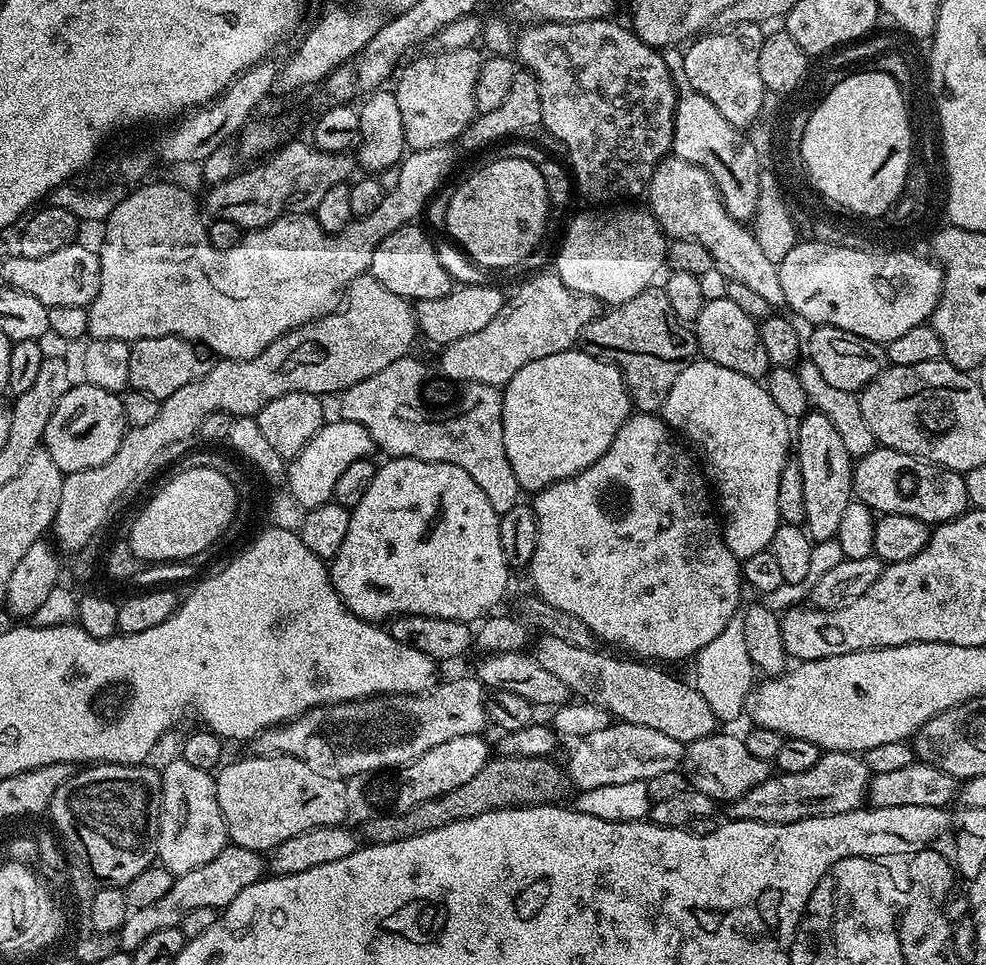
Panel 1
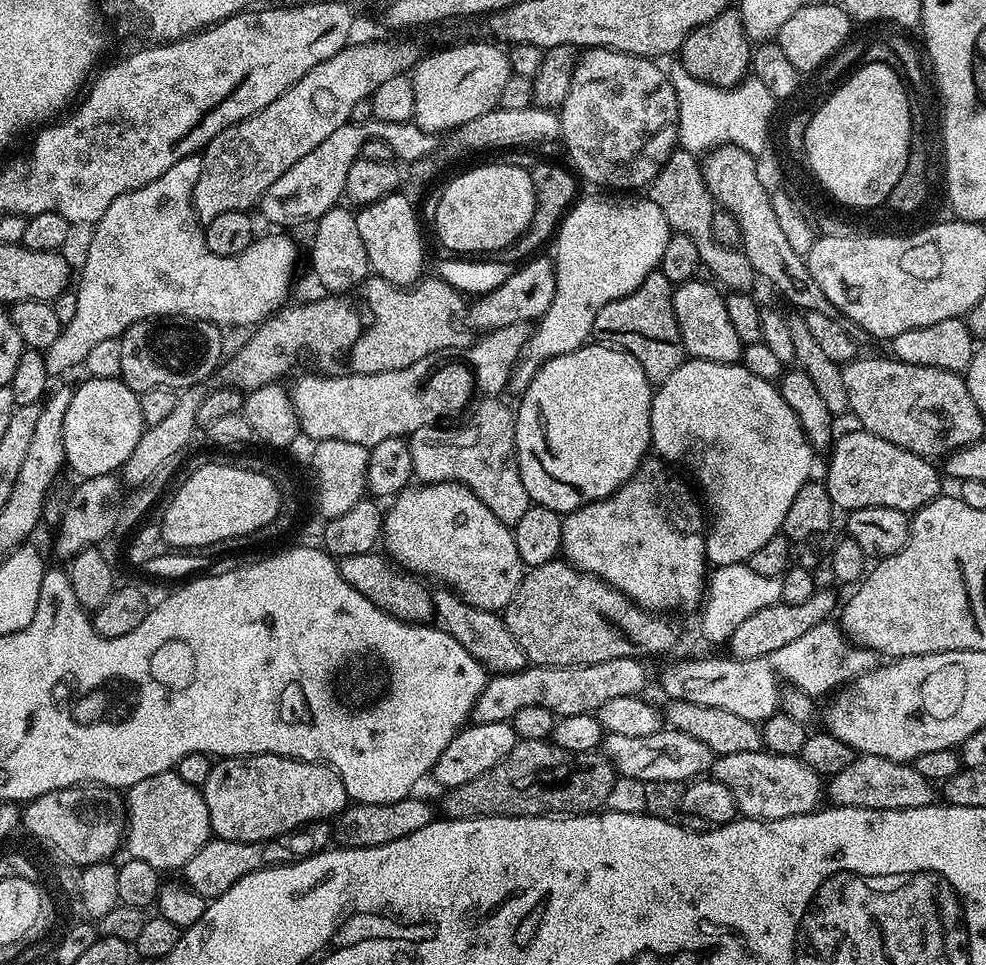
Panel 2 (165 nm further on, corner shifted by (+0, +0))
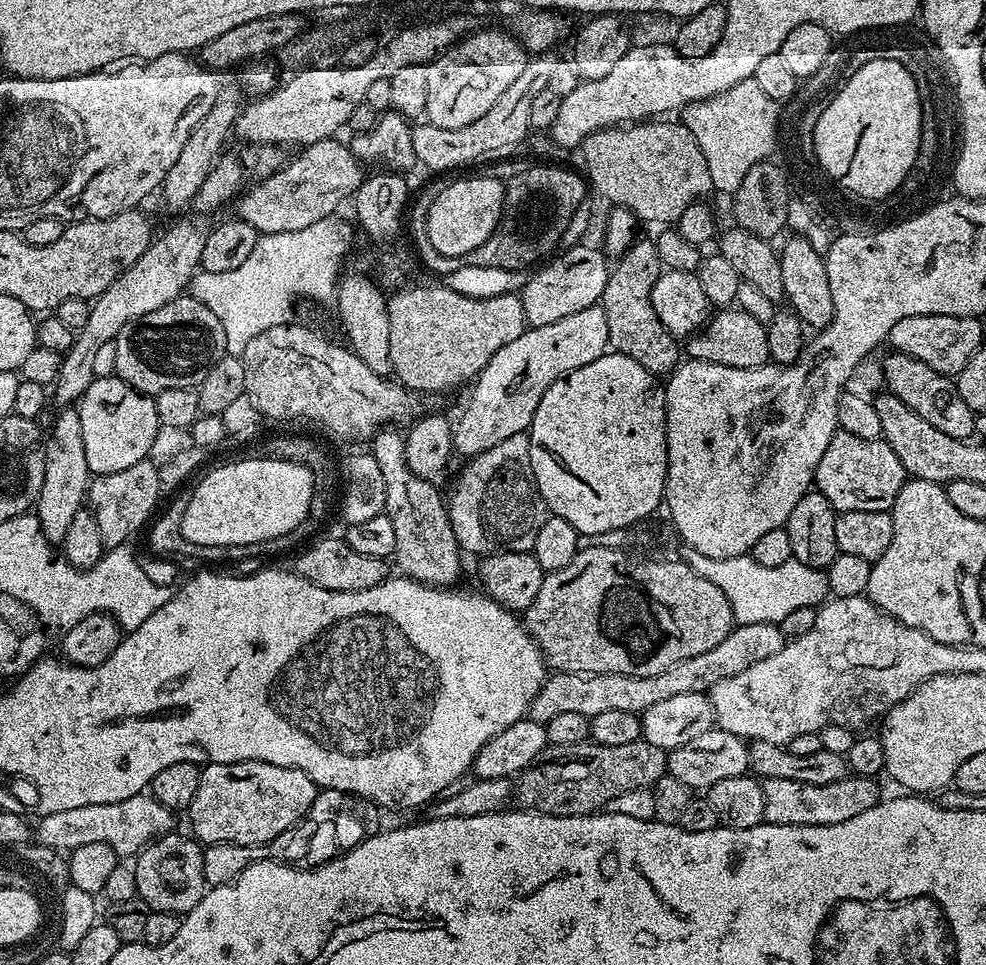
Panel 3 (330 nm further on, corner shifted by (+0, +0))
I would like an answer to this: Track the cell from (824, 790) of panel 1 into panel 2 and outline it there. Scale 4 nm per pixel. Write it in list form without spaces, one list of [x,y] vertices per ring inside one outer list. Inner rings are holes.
[[[857,755],[846,770],[834,774],[827,781],[826,792],[831,803],[838,808],[865,808],[866,810],[914,810],[930,806],[938,792],[933,781],[922,778],[911,763],[877,756]]]

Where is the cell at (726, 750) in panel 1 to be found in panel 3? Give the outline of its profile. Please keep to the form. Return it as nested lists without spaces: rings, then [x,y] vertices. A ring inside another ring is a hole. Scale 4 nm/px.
[[[850,774],[824,786],[810,782],[790,782],[790,778],[770,778],[763,781],[764,819],[769,824],[797,824],[798,826],[826,826],[847,822],[857,814],[870,810],[882,799],[877,781],[871,776]]]

